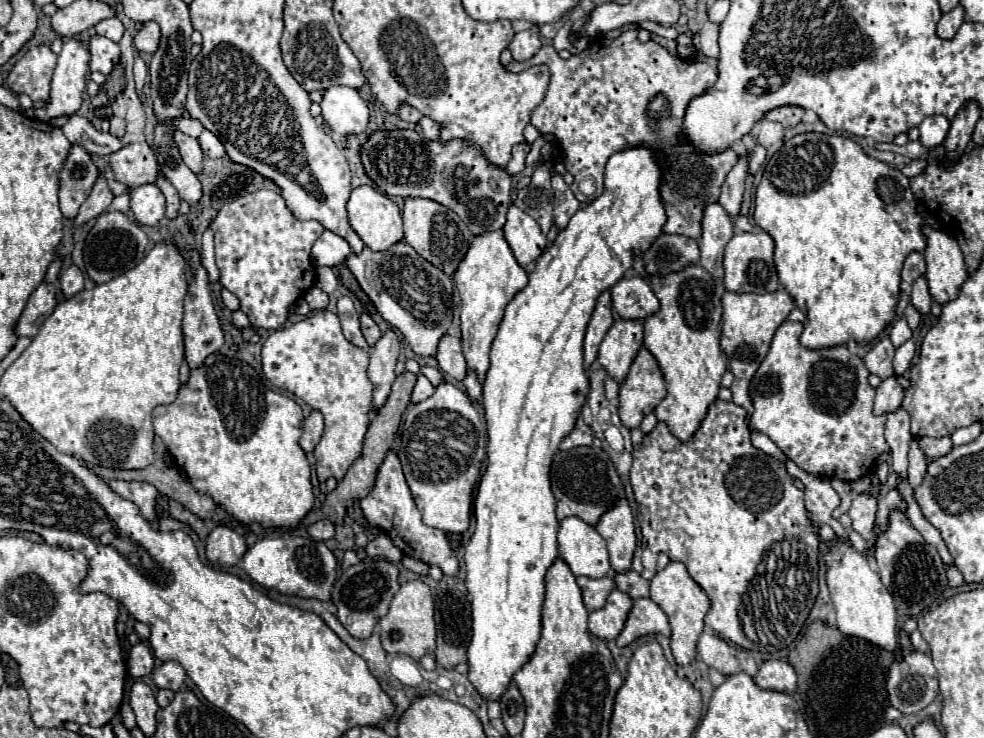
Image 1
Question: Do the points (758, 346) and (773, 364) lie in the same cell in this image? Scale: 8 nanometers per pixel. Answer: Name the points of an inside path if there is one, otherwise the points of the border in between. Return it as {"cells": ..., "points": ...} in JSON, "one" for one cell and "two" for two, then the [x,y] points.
{"cells":"two","points":[[749,416],[754,410],[748,391],[751,378],[753,378],[761,362],[769,353],[777,328],[788,319]]}

